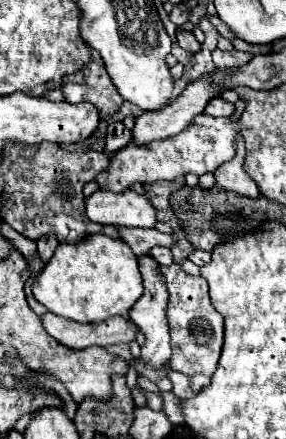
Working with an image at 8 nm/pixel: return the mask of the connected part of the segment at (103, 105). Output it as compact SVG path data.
M93 53L93 59L87 65L83 65L77 73L63 77L61 91L67 103L89 101L99 109L103 117L119 113L123 105L123 97L111 83L103 59L97 53Z

